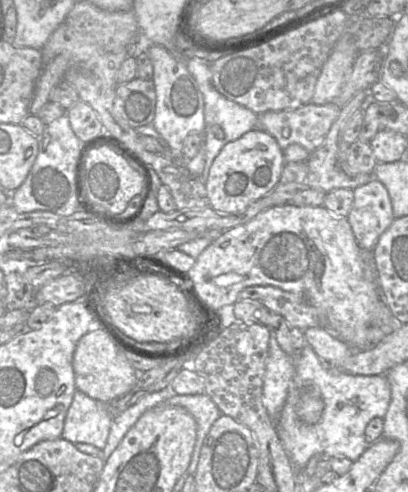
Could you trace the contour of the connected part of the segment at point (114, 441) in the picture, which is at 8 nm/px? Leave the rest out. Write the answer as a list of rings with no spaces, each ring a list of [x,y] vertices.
[[[141,398],[136,404],[112,418],[109,436],[106,446],[103,449],[103,457],[101,459],[104,463],[120,444],[128,430],[147,410],[154,408],[155,406],[157,405],[154,405],[154,402],[143,403],[143,398]]]

